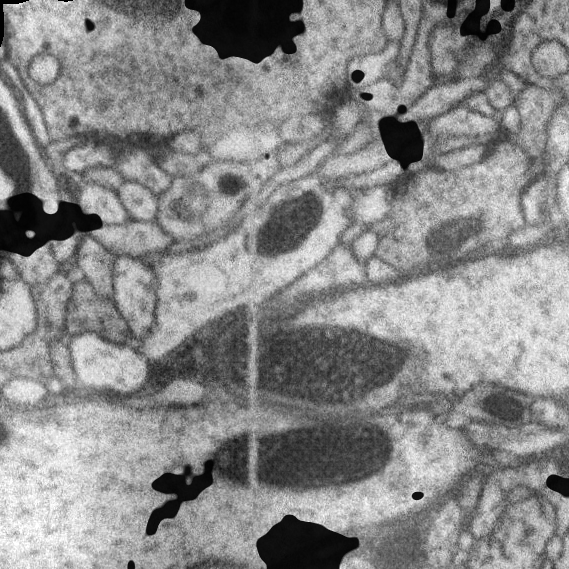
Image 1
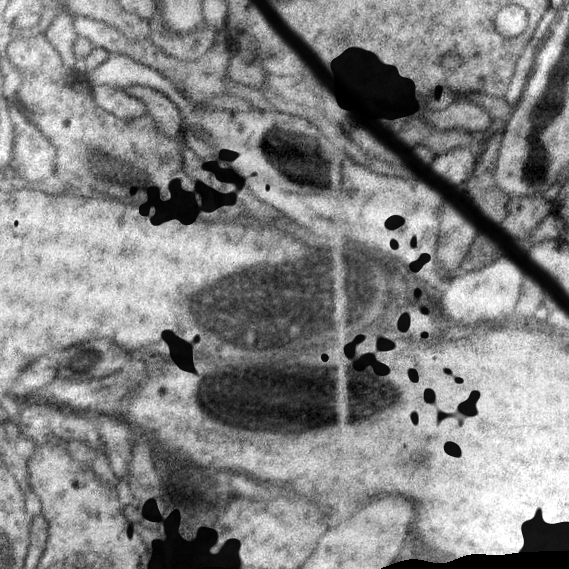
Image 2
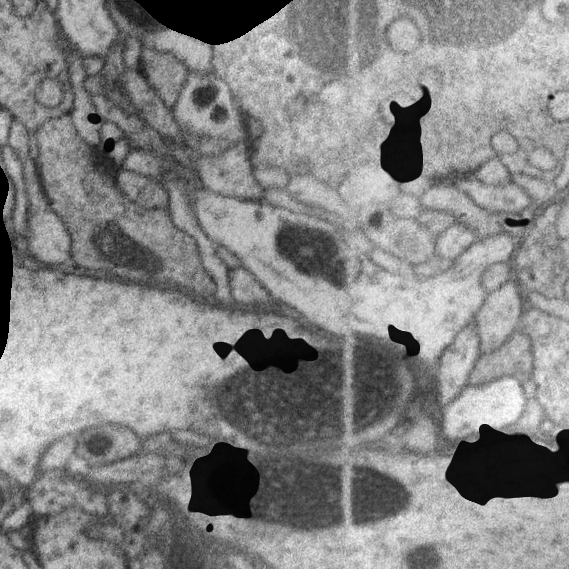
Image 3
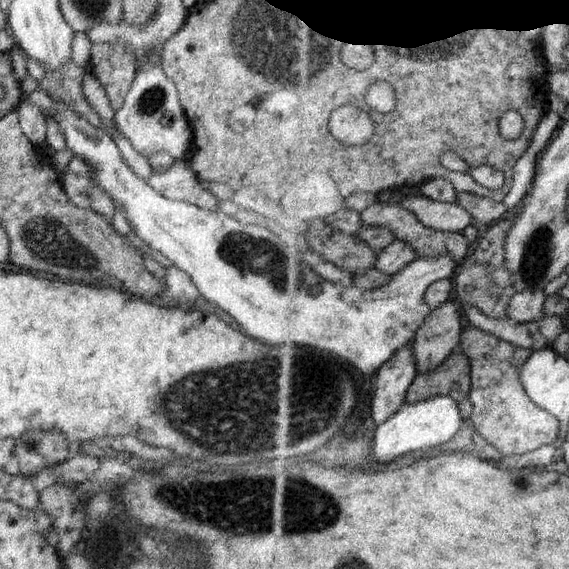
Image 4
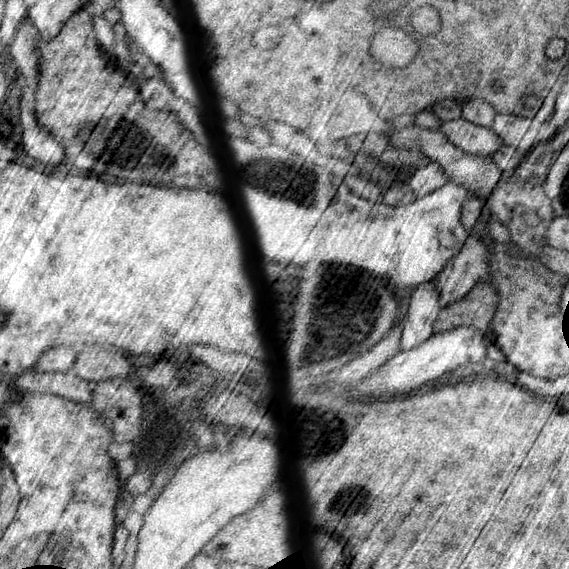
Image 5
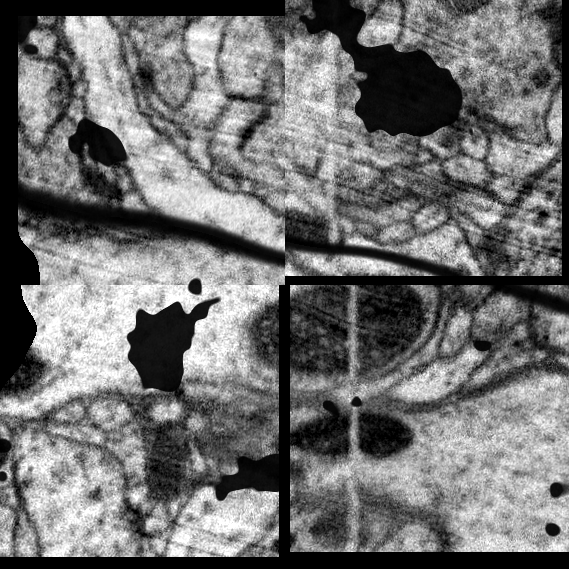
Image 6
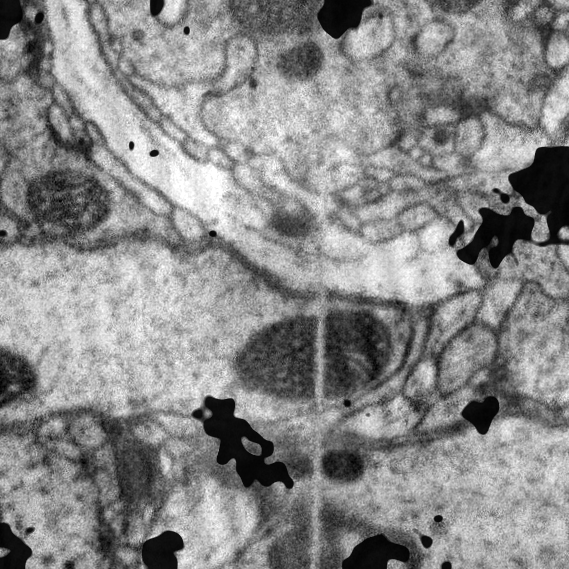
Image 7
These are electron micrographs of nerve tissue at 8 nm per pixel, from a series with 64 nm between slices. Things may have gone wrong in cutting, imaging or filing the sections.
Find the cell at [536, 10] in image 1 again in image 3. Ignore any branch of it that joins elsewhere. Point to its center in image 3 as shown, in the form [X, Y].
[18, 53]

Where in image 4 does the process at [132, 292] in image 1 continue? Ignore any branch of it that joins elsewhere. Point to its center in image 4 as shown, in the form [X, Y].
[395, 381]

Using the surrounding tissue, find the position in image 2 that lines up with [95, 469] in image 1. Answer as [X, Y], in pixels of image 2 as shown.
[499, 398]

